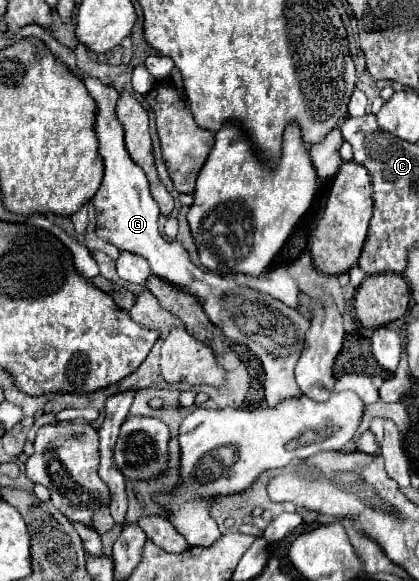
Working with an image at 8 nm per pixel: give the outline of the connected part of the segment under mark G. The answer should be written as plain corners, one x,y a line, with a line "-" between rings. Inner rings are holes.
84,76
84,84
98,104
96,134
100,142
100,156
104,158
104,180
96,196
90,200
96,210
96,234
120,250
144,256
156,276
200,298
204,312
218,328
222,328
224,336
230,342
246,344
258,356
264,368
264,402
268,406
276,406
284,398
300,396
300,388
294,380
294,366
300,358
304,334
310,326
308,318
274,300
272,296
234,284
234,280
228,276
216,276
198,270
190,260
190,252
180,240
164,240
164,236
158,232
158,206
148,192
146,174
140,170
140,166
136,166
136,162
130,160
130,154
124,146
124,126
116,118
116,88
106,86
90,76

